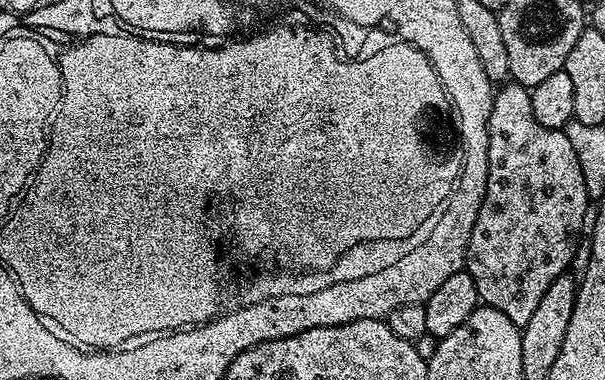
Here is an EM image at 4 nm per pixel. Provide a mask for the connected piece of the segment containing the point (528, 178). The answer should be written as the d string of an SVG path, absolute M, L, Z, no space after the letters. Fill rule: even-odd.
M503 82L498 85L495 97L493 98L493 110L489 110L489 186L485 190L485 202L481 202L481 214L477 214L477 226L473 226L473 234L469 238L469 246L467 247L467 262L465 270L473 278L473 286L477 286L477 294L480 301L486 307L493 310L501 310L501 314L505 314L505 318L509 318L509 322L513 322L521 330L529 322L529 318L537 311L537 302L541 302L541 298L545 295L545 290L549 290L549 286L553 286L553 282L561 275L568 271L567 268L571 264L571 259L575 256L575 247L579 244L579 231L583 228L583 219L588 219L589 208L587 212L587 204L589 204L589 197L586 192L585 177L582 173L581 164L578 161L577 153L573 150L572 143L566 138L564 129L561 128L546 128L541 126L541 122L537 122L537 117L533 115L533 102L531 101L531 89L521 86L514 82Z

